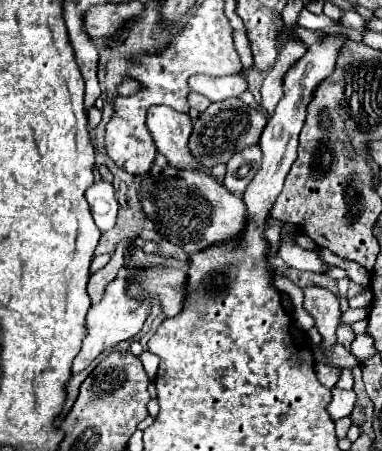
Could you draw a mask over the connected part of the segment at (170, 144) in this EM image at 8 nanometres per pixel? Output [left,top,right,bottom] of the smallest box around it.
[146,106,198,168]

